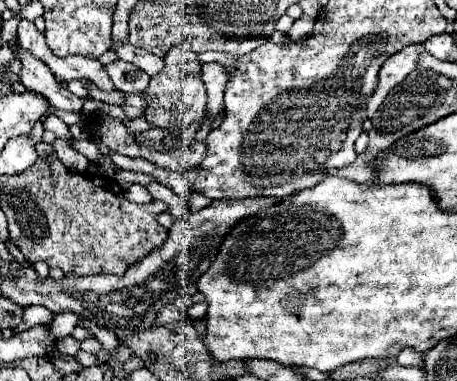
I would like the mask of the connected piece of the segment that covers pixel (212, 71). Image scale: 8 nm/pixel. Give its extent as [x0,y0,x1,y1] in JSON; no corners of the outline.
[201,63,229,117]

